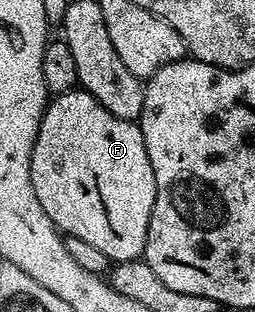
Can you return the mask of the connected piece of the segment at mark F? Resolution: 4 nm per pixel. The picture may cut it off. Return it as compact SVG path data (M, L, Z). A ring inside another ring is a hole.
M84 90L53 96L45 106L39 134L31 150L29 169L35 198L39 198L39 206L43 206L47 218L51 218L58 232L83 238L83 242L107 254L111 262L135 260L144 253L157 187L140 123L115 118L111 110L103 110L103 106L99 106L99 102Z

